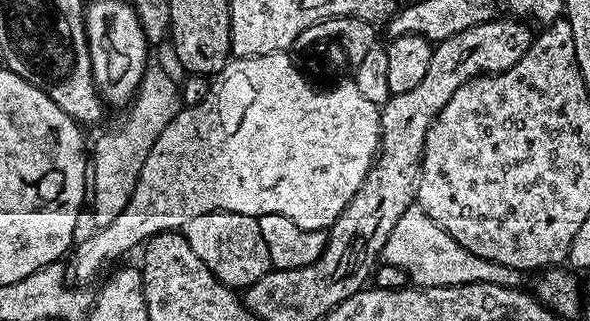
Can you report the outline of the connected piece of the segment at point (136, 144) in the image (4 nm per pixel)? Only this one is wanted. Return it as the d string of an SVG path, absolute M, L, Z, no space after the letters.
M148 64L138 89L130 98L127 118L112 133L103 133L96 139L95 153L93 149L89 157L89 213L91 209L96 226L113 223L113 219L125 211L141 175L148 149L157 143L161 131L165 131L165 127L181 111L180 86L180 83L169 79L161 66Z

